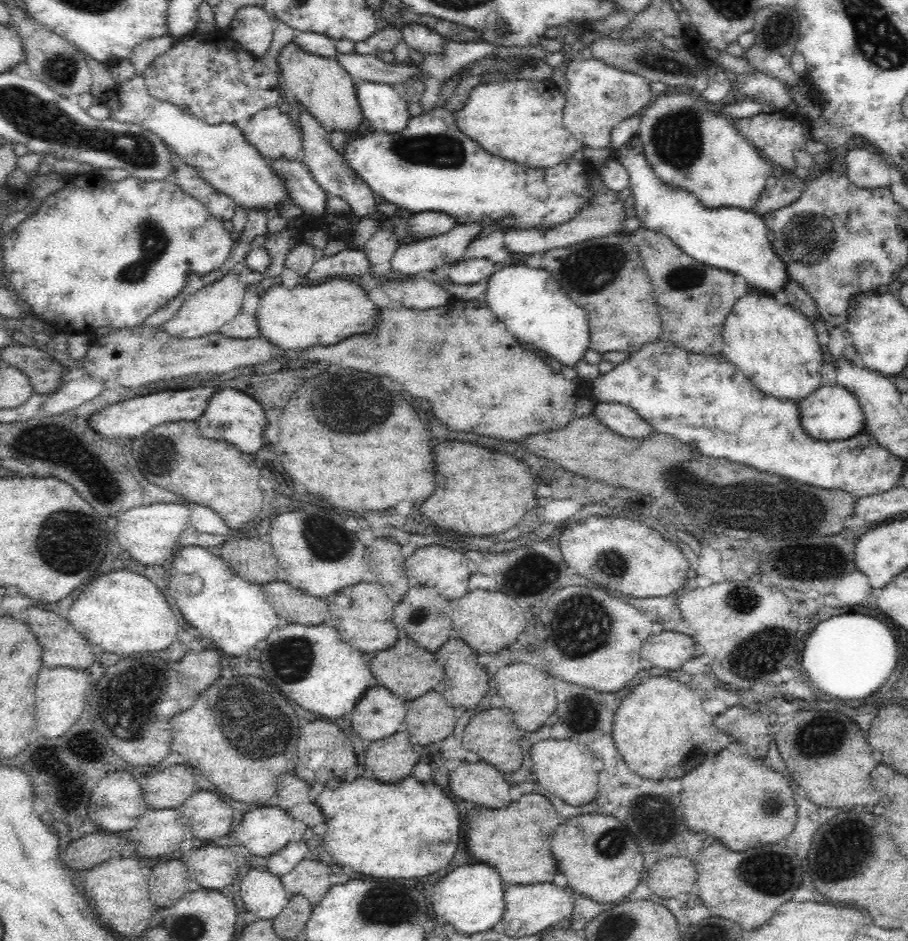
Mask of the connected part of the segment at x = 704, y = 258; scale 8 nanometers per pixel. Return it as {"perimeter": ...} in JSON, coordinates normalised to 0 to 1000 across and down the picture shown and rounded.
{"perimeter":[[[702,145],[676,162],[675,167],[693,186],[692,200],[706,243],[738,253],[751,268],[768,278],[818,294],[823,302],[833,304],[837,309],[859,312],[869,293],[865,279],[856,273],[845,253],[846,244],[840,231],[828,223],[824,225],[802,219],[784,223],[758,202],[729,193],[714,175]]]}

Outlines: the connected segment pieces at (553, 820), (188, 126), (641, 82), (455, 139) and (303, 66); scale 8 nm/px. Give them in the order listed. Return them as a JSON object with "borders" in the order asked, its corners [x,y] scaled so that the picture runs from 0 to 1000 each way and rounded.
{"borders":[[[[577,844],[570,852],[564,852],[551,861],[537,861],[531,857],[520,859],[520,855],[517,861],[511,882],[513,899],[520,912],[544,920],[551,927],[553,937],[557,937],[555,942],[608,938],[616,925],[607,905],[606,891],[619,868],[599,845]]],[[[150,79],[115,98],[110,102],[110,111],[119,113],[119,126],[154,133],[156,137],[174,143],[189,164],[216,180],[230,197],[250,206],[262,219],[269,219],[273,224],[287,221],[297,226],[317,210],[311,190],[300,184],[295,168],[271,149],[268,138],[257,132],[229,132],[203,115],[170,104],[156,79]]],[[[654,61],[650,63],[637,62],[622,68],[623,79],[621,79],[621,82],[626,86],[626,96],[622,100],[620,117],[621,134],[637,149],[640,149],[643,155],[657,158],[670,156],[672,138],[685,128],[704,122],[713,113],[713,108],[717,103],[716,95],[714,94],[715,87],[703,79],[676,72]]],[[[489,112],[478,113],[471,119],[466,119],[461,123],[452,124],[447,132],[445,138],[441,138],[441,140],[428,141],[420,137],[412,137],[396,146],[388,147],[388,149],[383,149],[380,152],[378,162],[374,163],[377,169],[381,171],[381,175],[385,175],[388,183],[392,184],[392,187],[396,188],[414,208],[421,209],[425,215],[436,217],[441,222],[447,221],[447,223],[453,223],[455,226],[471,224],[491,226],[503,232],[503,235],[509,238],[513,238],[513,236],[530,236],[535,239],[544,238],[547,234],[552,238],[553,244],[555,244],[557,240],[563,240],[564,243],[581,243],[588,242],[588,240],[610,240],[612,238],[619,238],[620,236],[626,236],[626,232],[630,232],[634,227],[634,223],[639,223],[639,219],[643,219],[643,215],[648,215],[648,187],[657,184],[657,180],[654,176],[650,176],[650,174],[634,171],[628,167],[621,172],[617,172],[616,175],[602,180],[586,180],[559,170],[553,170],[553,168],[546,168],[546,166],[540,166],[540,164],[535,164],[535,160],[529,154],[524,153],[524,150],[507,139],[500,129],[499,120],[491,116]]],[[[322,43],[307,54],[303,63],[314,91],[320,102],[351,128],[351,131],[365,141],[368,138],[392,138],[396,134],[399,118],[390,99],[391,87],[387,79],[367,62],[357,62],[333,53]]]]}

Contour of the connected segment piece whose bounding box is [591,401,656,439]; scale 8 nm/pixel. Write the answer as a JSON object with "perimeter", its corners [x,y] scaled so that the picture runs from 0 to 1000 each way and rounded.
{"perimeter":[[[659,426],[651,439],[672,457],[689,465],[710,467],[722,460],[715,448],[687,429]]]}

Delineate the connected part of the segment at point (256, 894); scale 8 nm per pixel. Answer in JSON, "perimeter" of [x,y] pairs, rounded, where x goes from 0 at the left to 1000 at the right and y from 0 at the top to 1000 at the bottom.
{"perimeter":[[[278,915],[278,925],[264,935],[263,948],[271,965],[284,978],[302,978],[317,961],[309,932]]]}

